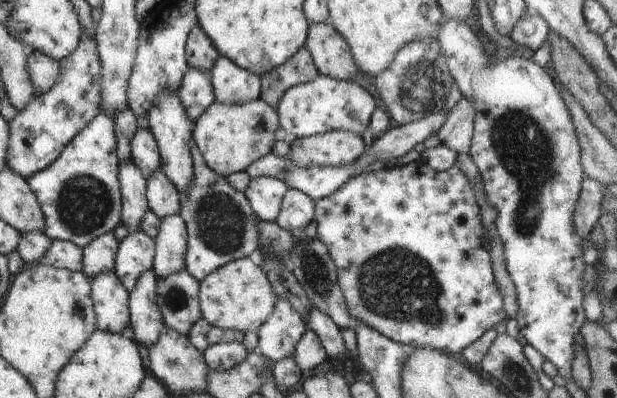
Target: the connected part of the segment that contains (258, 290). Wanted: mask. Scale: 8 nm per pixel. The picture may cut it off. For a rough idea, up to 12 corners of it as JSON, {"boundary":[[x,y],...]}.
{"boundary":[[249,257],[200,282],[212,327],[258,332],[278,297]]}

